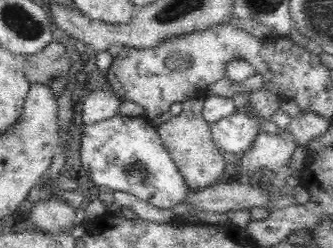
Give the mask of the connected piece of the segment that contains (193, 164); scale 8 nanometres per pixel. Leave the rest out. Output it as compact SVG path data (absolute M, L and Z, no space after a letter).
M202 96L186 99L182 102L183 108L179 115L172 116L169 121L157 126L164 147L192 191L219 183L224 177L227 163L215 146L210 125L203 118L203 101Z

